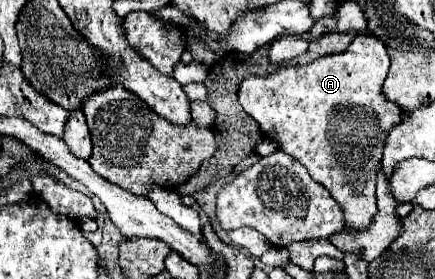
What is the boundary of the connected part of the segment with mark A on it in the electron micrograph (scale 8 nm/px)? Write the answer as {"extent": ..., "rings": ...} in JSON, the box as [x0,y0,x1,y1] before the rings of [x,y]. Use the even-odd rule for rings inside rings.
{"extent":[238,34,402,232],"rings":[[[358,34],[346,52],[324,56],[306,66],[286,66],[268,76],[250,76],[242,81],[238,90],[238,102],[260,124],[264,136],[278,140],[286,154],[308,168],[310,176],[342,206],[346,226],[356,232],[366,230],[376,216],[376,176],[382,150],[390,130],[402,120],[402,110],[382,96],[388,68],[390,60],[384,44],[370,34]]]}

